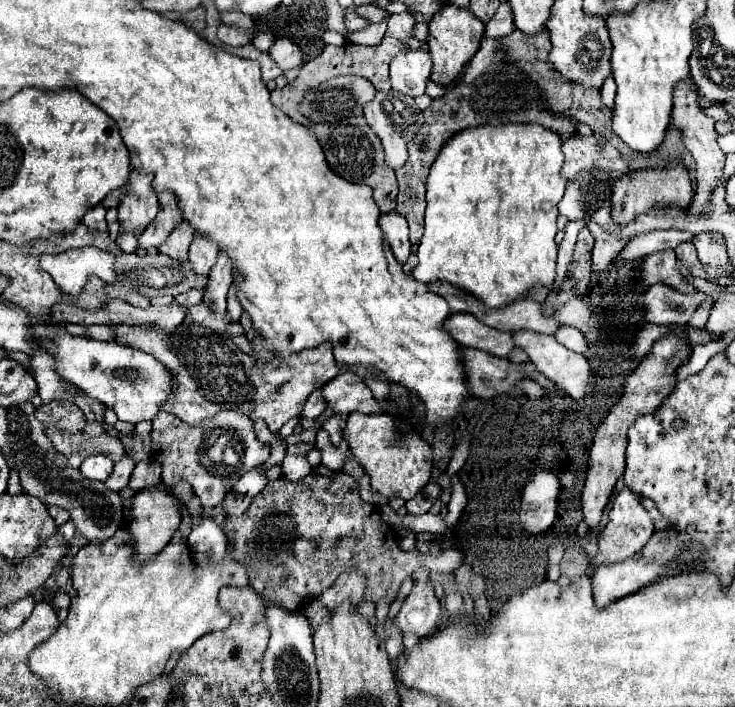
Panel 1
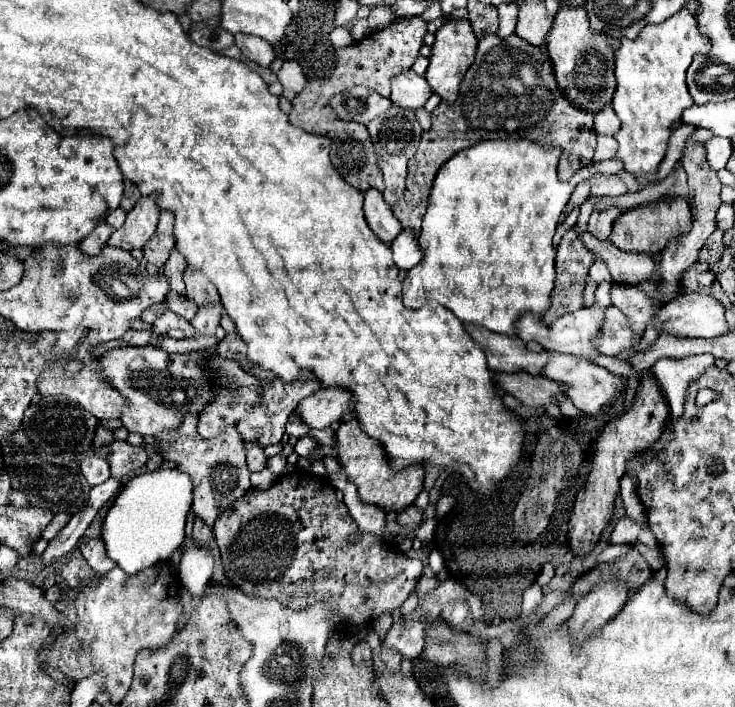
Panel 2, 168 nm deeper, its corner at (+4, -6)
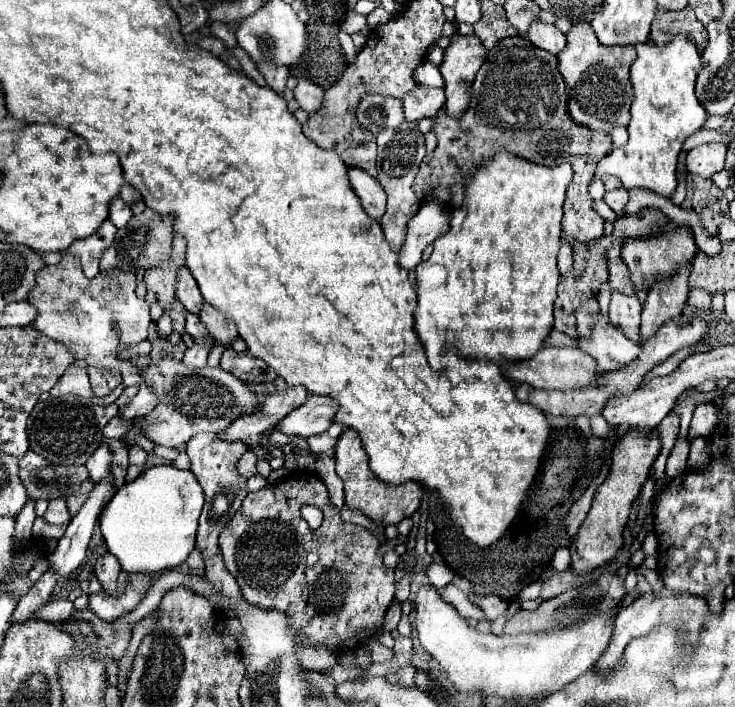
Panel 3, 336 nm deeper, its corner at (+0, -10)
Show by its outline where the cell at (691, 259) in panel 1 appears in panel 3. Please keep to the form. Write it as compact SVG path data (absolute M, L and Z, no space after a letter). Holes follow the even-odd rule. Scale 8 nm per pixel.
M694 288L690 290L690 300L688 300L688 304L690 304L694 310L710 310L711 300L708 291L702 288Z

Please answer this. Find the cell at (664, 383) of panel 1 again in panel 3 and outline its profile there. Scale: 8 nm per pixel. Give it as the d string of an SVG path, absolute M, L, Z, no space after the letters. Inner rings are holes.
M634 430L634 434L626 434L622 440L618 440L618 444L612 450L610 474L604 480L604 484L596 490L592 508L590 508L586 520L582 522L578 536L574 538L576 550L572 554L572 562L570 562L570 568L574 572L578 572L578 574L592 572L598 566L604 566L604 564L616 560L618 552L624 546L622 534L628 524L632 504L638 498L644 482L648 480L650 468L658 454L660 454L660 438L658 438L656 430L648 430L646 434L638 434L638 430Z

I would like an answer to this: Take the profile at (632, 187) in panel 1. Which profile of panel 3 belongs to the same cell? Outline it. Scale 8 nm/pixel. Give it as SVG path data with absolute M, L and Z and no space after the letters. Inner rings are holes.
M676 226L674 230L664 230L660 236L626 242L626 246L622 246L622 260L630 270L630 278L636 286L636 290L648 290L656 280L668 282L670 276L674 276L678 272L678 268L686 266L696 256L696 250L698 248L694 244L694 236L692 236L690 228Z

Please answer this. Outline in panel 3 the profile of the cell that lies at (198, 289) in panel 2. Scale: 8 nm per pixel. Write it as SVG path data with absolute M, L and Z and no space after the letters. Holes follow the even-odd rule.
M204 304L202 312L200 312L198 316L200 316L202 324L210 330L210 334L212 334L218 342L230 346L230 344L238 338L236 326L234 326L230 320L226 320L222 314L218 314L218 310L214 310L212 306L206 306L206 304Z

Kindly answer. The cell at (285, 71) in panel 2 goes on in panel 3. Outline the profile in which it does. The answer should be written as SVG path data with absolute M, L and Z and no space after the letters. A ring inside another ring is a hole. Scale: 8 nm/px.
M302 78L302 80L298 80L298 86L294 88L294 98L298 100L302 110L306 110L308 114L314 114L322 106L324 90L320 86L316 86L316 84Z

